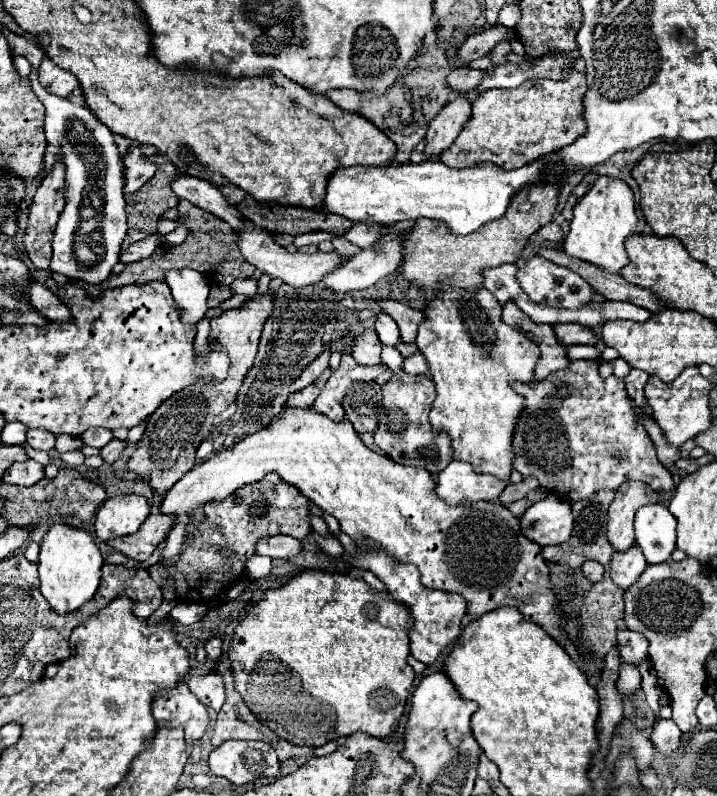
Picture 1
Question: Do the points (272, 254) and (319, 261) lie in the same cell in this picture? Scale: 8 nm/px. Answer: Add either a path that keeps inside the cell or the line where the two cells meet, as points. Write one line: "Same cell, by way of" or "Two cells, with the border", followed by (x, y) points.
Same cell, by way of (295, 262)

